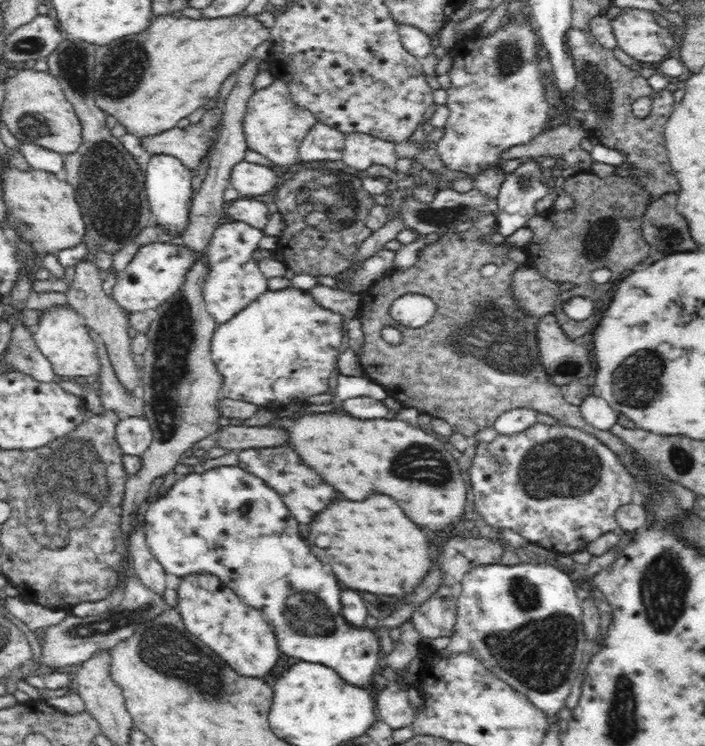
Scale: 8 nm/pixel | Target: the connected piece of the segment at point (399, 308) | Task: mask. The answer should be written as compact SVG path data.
M408 293L392 301L389 316L408 328L420 328L434 318L436 303L426 295Z

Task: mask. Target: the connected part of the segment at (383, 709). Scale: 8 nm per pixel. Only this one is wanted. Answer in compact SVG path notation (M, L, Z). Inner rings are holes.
M389 684L386 689L379 689L376 696L376 714L390 728L398 730L403 726L412 725L417 717L417 712L408 703L407 691L410 686L398 687Z

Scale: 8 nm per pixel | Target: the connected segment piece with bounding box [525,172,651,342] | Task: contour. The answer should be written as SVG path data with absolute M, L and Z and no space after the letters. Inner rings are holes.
M578 172L566 177L562 187L576 201L575 208L572 211L548 210L544 213L534 213L526 221L525 227L532 232L531 239L525 244L527 262L528 267L536 270L540 276L560 283L563 288L558 295L559 304L569 304L580 300L580 298L584 302L584 298L588 298L594 302L594 306L598 306L598 310L594 310L592 316L581 321L572 320L562 314L558 304L554 305L550 313L555 316L558 326L570 339L586 338L586 342L590 342L590 334L594 334L594 327L598 326L598 322L602 318L600 312L608 306L606 302L610 302L610 296L613 295L612 292L616 288L616 284L610 284L610 282L622 278L624 270L630 270L634 264L647 258L648 252L650 252L651 246L645 241L642 232L642 218L650 204L650 195L640 186L636 186L631 179L613 174L606 178L600 178L591 172ZM598 268L606 268L612 272L610 282L604 283L604 286L594 284L594 281L590 282L590 274Z

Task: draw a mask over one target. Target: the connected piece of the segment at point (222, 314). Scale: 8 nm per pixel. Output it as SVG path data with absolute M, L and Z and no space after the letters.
M224 220L213 232L209 244L205 246L205 266L209 266L209 272L205 274L205 282L201 286L202 296L208 312L217 324L224 324L234 318L240 309L246 308L246 305L254 302L267 289L267 278L252 260L252 253L264 236L262 229L246 221Z

